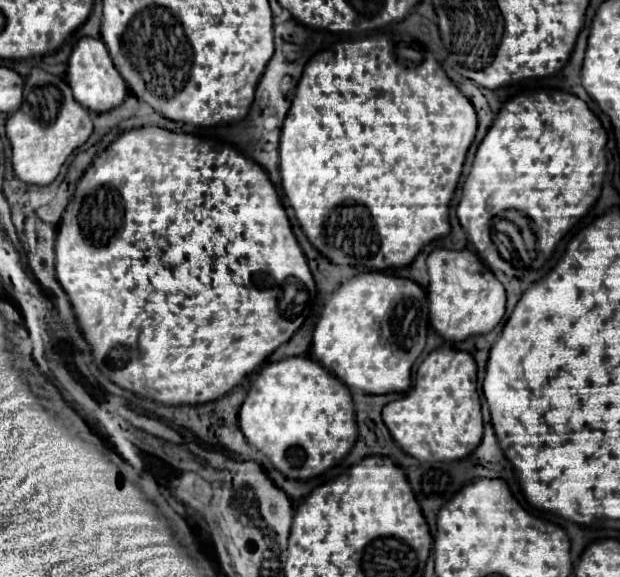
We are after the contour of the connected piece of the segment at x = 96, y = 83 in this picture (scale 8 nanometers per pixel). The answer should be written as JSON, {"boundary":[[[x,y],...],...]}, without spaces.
{"boundary":[[[82,38],[76,44],[76,48],[72,50],[72,54],[68,58],[66,80],[74,92],[76,102],[80,102],[84,108],[88,108],[92,112],[108,112],[108,110],[120,106],[128,94],[128,88],[124,84],[122,76],[118,74],[118,70],[114,68],[104,42],[98,38]]]}

